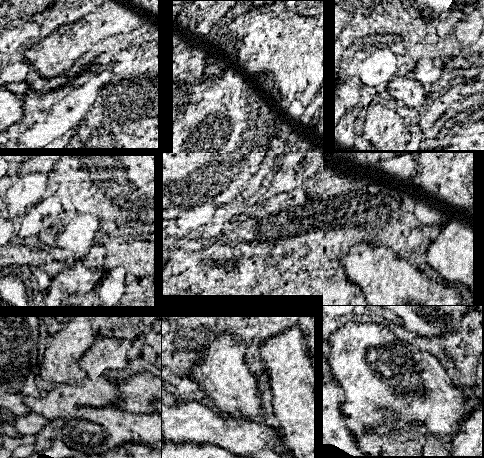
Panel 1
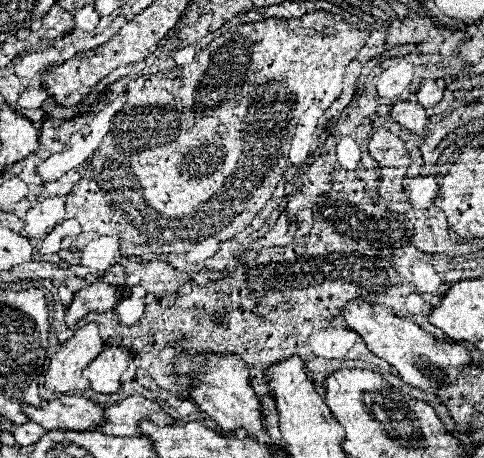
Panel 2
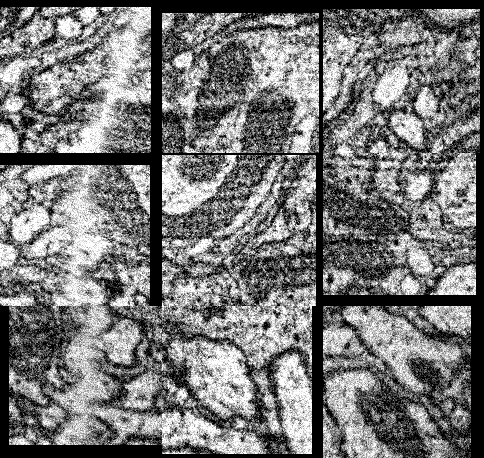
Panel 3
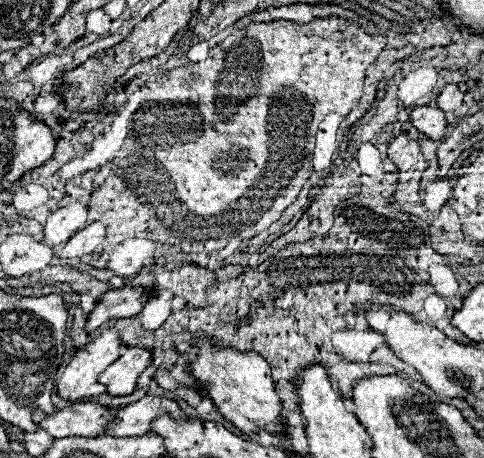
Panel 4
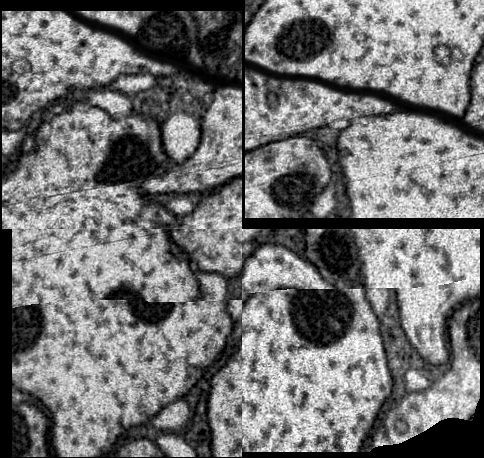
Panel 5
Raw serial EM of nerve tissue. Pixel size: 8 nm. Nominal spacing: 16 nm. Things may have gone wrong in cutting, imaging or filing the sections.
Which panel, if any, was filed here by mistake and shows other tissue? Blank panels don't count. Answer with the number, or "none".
5

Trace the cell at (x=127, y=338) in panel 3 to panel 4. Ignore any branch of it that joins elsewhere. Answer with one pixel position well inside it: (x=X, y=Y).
(x=121, y=376)

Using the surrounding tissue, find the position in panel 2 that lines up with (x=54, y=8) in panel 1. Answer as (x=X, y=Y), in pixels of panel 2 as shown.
(x=73, y=35)

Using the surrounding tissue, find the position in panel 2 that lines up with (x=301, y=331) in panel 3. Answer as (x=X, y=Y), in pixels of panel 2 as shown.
(x=302, y=339)

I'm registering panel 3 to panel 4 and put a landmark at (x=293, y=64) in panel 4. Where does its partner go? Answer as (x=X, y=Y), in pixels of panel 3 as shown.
(x=277, y=69)

